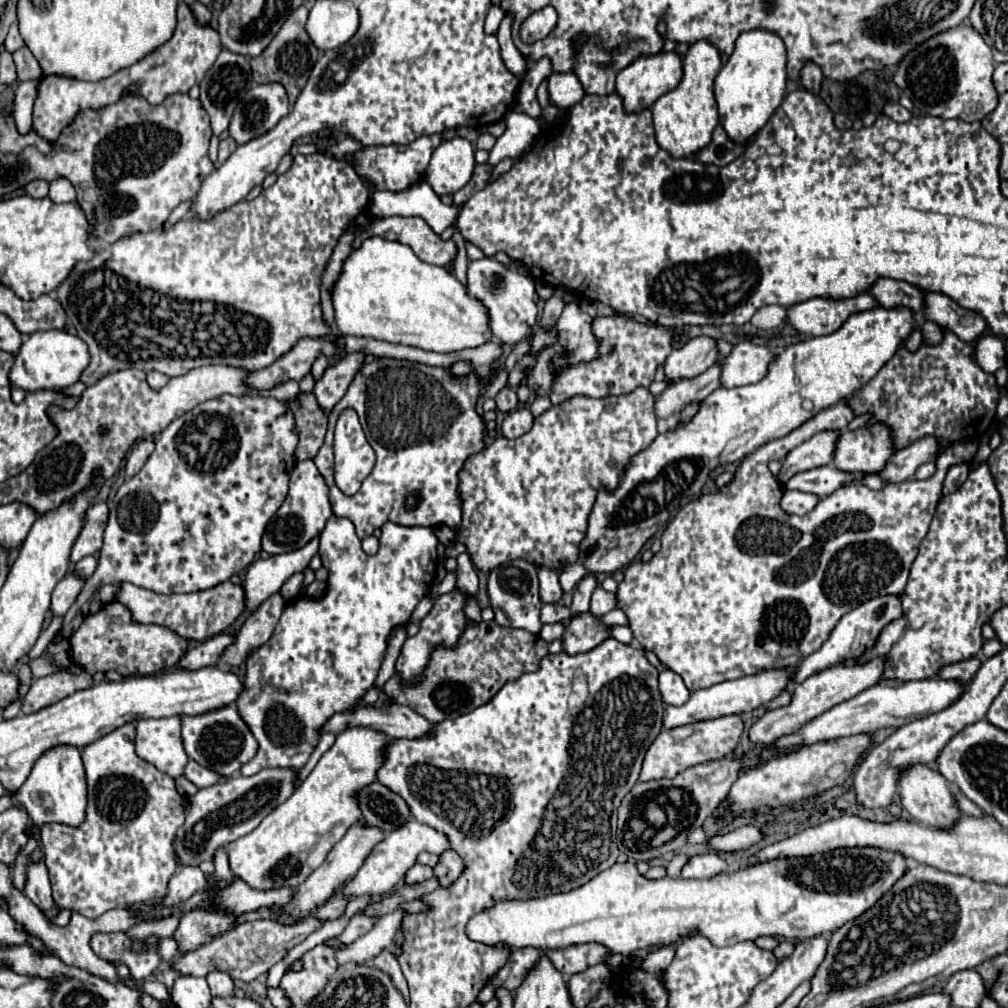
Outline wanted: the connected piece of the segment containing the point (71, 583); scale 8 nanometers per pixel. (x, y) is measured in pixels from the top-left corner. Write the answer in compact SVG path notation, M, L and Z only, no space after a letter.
M67 572L65 578L55 586L53 598L51 598L51 610L55 616L67 614L71 604L77 600L79 592L83 590L85 578L79 578L77 572Z

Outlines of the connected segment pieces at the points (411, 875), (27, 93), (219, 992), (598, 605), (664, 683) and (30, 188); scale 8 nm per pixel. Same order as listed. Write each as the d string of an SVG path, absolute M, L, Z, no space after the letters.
M415 864L413 868L407 870L405 884L421 884L421 882L425 882L429 878L433 878L433 868L423 866L423 864Z
M39 80L21 82L15 90L13 120L15 120L19 134L29 134L29 130L31 130L31 112L33 112L33 102L37 98L37 84L39 84Z
M219 970L207 974L207 984L209 984L213 996L231 996L231 992L233 992L231 976L225 972L219 972Z
M597 586L595 592L593 592L593 596L591 596L591 608L589 610L595 616L603 616L603 614L611 612L615 606L617 606L617 594L605 592L601 586Z
M669 668L659 674L659 692L663 696L663 702L671 706L681 706L691 696L691 692L683 684L683 678Z
M33 180L33 182L29 182L25 186L25 192L29 196L33 196L33 198L45 198L47 192L49 192L49 182L45 182L45 180Z

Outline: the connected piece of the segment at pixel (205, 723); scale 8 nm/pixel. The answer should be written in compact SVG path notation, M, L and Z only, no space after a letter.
M221 706L221 710L213 710L213 714L181 718L181 736L187 756L197 764L213 770L215 774L221 774L223 778L235 776L241 766L257 754L257 740L237 714L235 706Z

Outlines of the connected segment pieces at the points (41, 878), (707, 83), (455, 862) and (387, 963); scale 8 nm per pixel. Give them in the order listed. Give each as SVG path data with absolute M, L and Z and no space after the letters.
M29 864L27 868L27 882L25 882L25 896L49 918L55 920L59 914L57 902L53 902L51 894L51 882L47 876L45 864Z
M699 40L691 44L687 54L683 56L683 78L679 86L653 104L651 112L657 144L663 150L667 150L673 158L693 156L711 142L713 128L719 124L717 104L713 96L713 80L719 74L721 66L723 66L721 54L711 42Z
M447 850L439 856L439 864L435 866L435 878L439 880L439 886L451 886L465 870L465 862L461 862L461 856L455 850Z
M383 950L383 952L373 960L373 964L375 964L377 968L381 968L385 974L391 976L393 984L399 989L406 1004L409 1006L409 988L401 971L401 966L399 966L399 962L397 962L397 958L395 958L389 950Z

